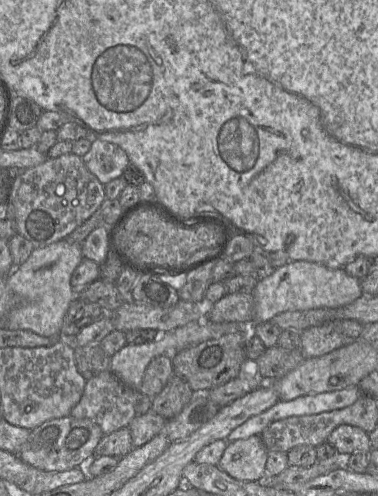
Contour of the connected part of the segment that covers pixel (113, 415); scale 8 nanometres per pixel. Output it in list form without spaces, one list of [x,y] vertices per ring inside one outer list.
[[[109,369],[86,381],[82,397],[72,409],[70,416],[94,421],[101,427],[103,435],[109,434],[123,427],[128,427],[137,415],[135,411],[136,396],[137,390],[123,383]]]

